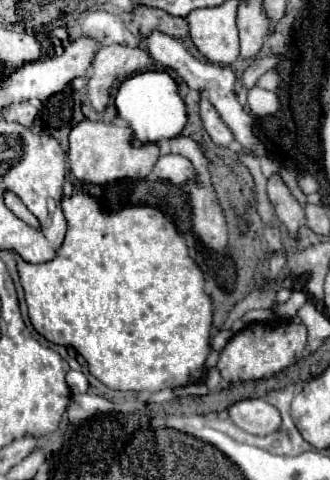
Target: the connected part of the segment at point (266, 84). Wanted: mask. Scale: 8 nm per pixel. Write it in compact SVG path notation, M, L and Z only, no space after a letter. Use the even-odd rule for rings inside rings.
M273 69L273 71L267 71L261 79L259 79L259 83L257 83L259 87L263 87L263 89L269 89L269 91L275 91L277 87L279 87L279 73Z

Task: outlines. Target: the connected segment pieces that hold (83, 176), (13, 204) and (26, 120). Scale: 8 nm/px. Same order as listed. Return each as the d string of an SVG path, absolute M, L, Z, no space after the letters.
M81 121L77 127L71 129L69 135L69 167L71 173L81 181L81 183L91 183L91 185L105 185L117 179L145 179L155 161L159 159L159 145L139 145L131 147L133 131L127 125L121 123L101 123L101 121Z
M11 191L5 193L5 205L7 205L19 219L23 219L27 225L37 227L37 219L35 219L35 215L31 215L31 213L27 211L27 207L21 203L21 199L19 199L17 195L13 195Z
M23 101L23 103L17 103L17 105L11 105L7 111L5 111L5 119L7 121L17 121L21 125L31 125L37 117L37 107L31 105L29 101Z

